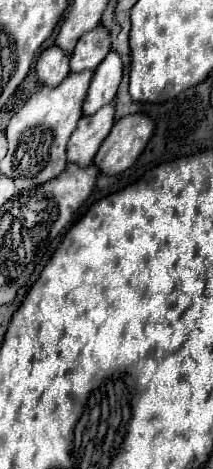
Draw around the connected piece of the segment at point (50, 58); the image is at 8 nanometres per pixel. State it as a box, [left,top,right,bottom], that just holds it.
[35,46,69,86]

